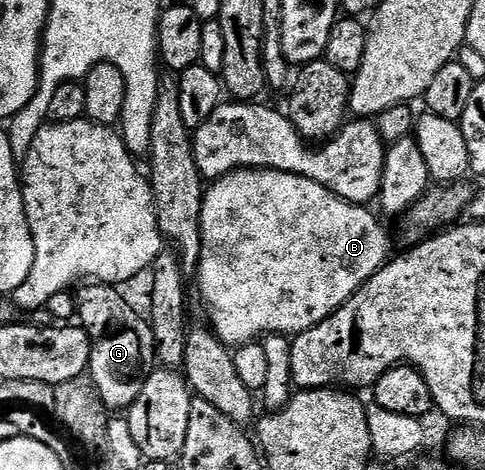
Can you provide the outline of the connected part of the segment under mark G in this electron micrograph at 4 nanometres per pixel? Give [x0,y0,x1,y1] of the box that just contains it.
[75,283,157,411]

